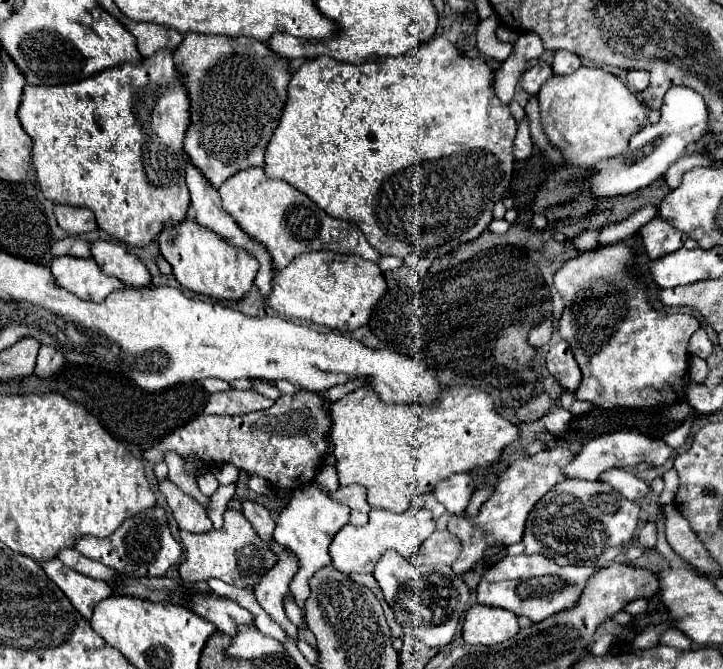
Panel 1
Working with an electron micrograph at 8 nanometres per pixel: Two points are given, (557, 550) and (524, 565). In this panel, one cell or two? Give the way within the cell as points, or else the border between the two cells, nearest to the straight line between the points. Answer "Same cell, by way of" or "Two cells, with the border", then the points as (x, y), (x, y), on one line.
Two cells, with the border (525, 553), (529, 555), (546, 556), (546, 558), (555, 560), (560, 566), (588, 565), (591, 567), (597, 567), (597, 569)

